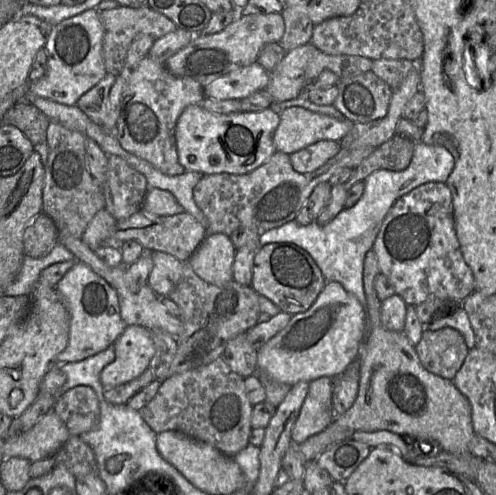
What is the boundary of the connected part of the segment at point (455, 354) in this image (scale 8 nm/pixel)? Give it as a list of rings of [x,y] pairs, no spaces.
[[[425,327],[415,350],[427,371],[449,380],[454,379],[470,351],[463,335],[451,327],[437,331]]]

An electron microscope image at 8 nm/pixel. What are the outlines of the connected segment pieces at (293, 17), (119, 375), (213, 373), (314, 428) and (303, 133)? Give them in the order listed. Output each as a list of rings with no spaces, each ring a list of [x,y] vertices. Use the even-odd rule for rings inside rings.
[[[284,6],[281,15],[285,29],[279,44],[286,52],[311,42],[314,24],[305,13]]]
[[[140,325],[127,326],[113,343],[115,360],[100,374],[105,389],[127,383],[150,367],[155,345],[148,329]]]
[[[217,358],[208,365],[174,374],[162,381],[154,398],[140,411],[140,414],[157,434],[167,430],[177,430],[233,457],[249,444],[252,407],[246,395],[245,379],[235,373],[222,358]]]
[[[320,377],[309,382],[308,392],[292,428],[291,439],[299,446],[309,437],[323,431],[333,420],[333,379]]]
[[[293,106],[280,114],[273,144],[277,152],[292,154],[321,140],[340,142],[352,126],[353,123],[347,119],[337,119]]]

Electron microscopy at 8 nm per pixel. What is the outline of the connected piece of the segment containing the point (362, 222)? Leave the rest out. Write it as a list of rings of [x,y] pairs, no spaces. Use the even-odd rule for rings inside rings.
[[[418,142],[415,144],[411,163],[405,170],[381,169],[370,174],[363,181],[364,192],[358,202],[351,208],[344,208],[329,223],[319,225],[315,221],[304,226],[292,220],[261,232],[258,243],[260,247],[270,243],[292,243],[303,248],[311,255],[327,282],[338,282],[355,295],[367,314],[368,303],[363,284],[364,259],[372,249],[386,215],[399,198],[413,189],[429,182],[446,183],[454,164],[454,157],[446,148]]]

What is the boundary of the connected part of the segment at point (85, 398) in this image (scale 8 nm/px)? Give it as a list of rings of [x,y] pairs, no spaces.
[[[77,386],[63,393],[53,407],[71,436],[81,436],[97,427],[100,421],[99,401],[88,386]]]

